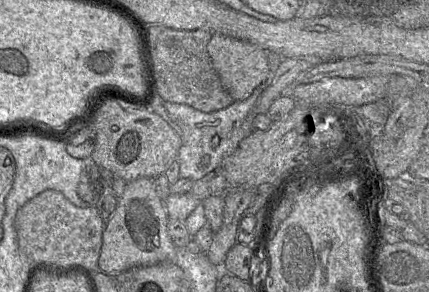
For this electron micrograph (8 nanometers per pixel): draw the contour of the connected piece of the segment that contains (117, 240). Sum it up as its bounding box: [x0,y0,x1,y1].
[99,178,176,274]

